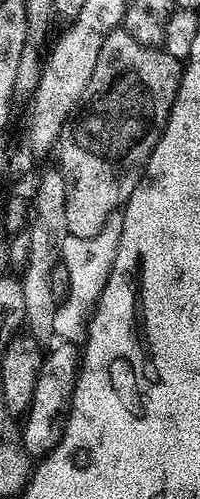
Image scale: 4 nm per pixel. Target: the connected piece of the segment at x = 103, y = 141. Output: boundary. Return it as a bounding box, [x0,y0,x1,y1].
[56,28,184,237]

